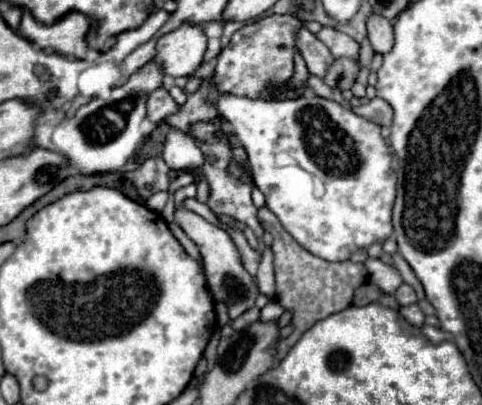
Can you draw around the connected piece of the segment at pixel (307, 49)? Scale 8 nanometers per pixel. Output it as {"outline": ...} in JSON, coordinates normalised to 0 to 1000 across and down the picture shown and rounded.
{"outline":[[[633,62],[616,81],[616,121],[629,136],[641,180],[670,195],[678,185],[683,160],[691,156],[691,136],[645,77],[637,77]]]}

